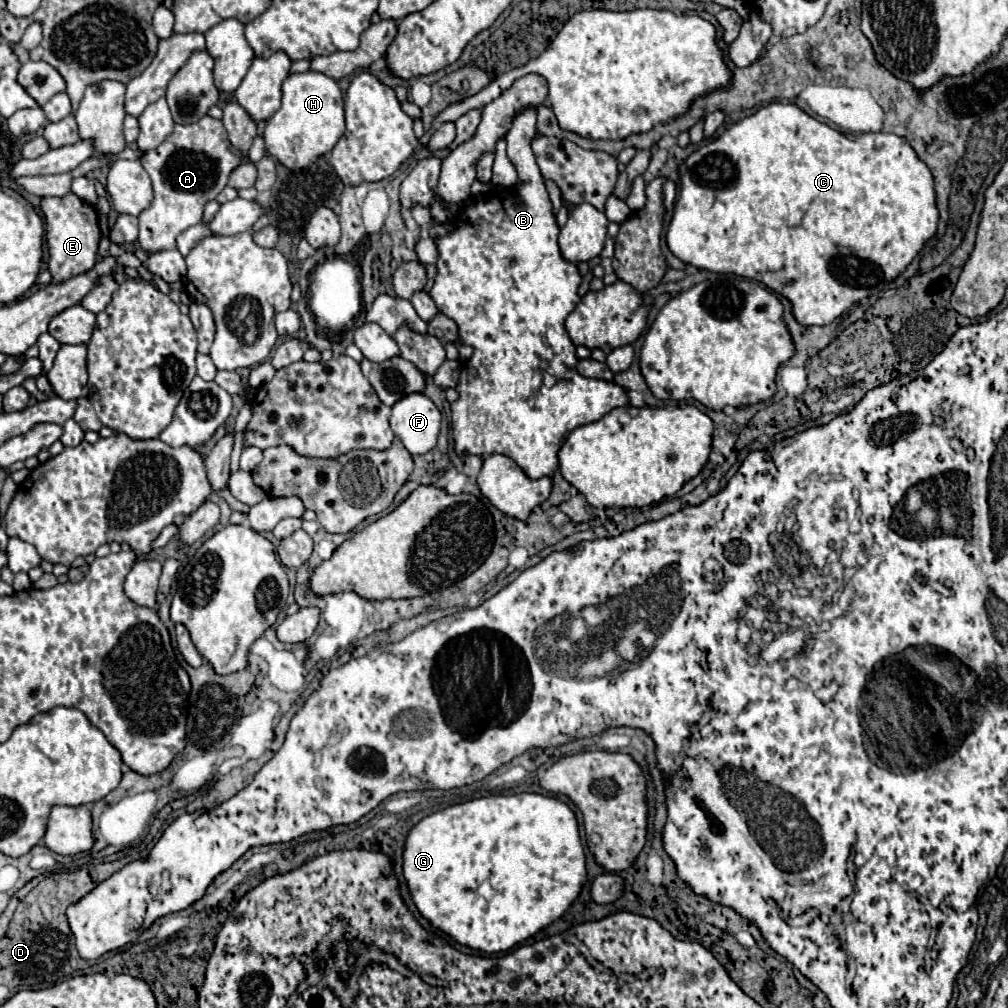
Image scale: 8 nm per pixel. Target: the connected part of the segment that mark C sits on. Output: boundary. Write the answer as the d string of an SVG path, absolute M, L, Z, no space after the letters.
M767 104L759 108L755 114L743 118L741 122L725 128L721 136L715 140L701 144L693 150L677 168L679 172L679 194L673 210L673 218L667 228L667 246L669 250L683 260L701 270L717 272L717 274L735 274L749 280L763 282L771 292L781 298L787 298L793 308L793 316L803 326L823 326L845 314L859 300L881 292L893 278L897 278L917 256L923 244L935 236L937 232L937 208L935 208L935 188L933 176L929 168L915 156L915 150L907 144L907 140L895 134L883 132L865 132L865 134L843 134L809 114L805 114L795 104Z

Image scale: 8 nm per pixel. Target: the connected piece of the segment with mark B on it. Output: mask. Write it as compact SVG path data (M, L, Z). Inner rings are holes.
M525 108L523 112L519 112L513 120L513 126L509 130L509 146L507 146L507 156L511 160L511 164L515 166L517 170L517 184L515 188L511 190L501 190L501 192L493 192L489 196L477 196L475 200L467 202L463 206L463 210L453 216L453 232L445 234L445 236L439 236L435 238L435 246L437 246L437 276L435 276L435 284L431 288L431 298L433 302L437 304L437 308L449 316L451 320L457 322L457 328L459 328L459 334L457 334L457 344L465 344L465 346L471 346L473 348L473 356L465 362L463 370L461 370L461 376L459 376L459 384L457 384L457 394L459 398L451 404L451 430L453 430L453 440L455 440L455 454L459 456L465 456L465 454L475 454L475 456L489 456L489 454L503 454L503 456L509 456L515 464L519 464L519 468L529 476L529 478L543 478L543 476L551 476L555 470L557 470L557 452L559 448L563 446L567 434L577 428L577 426L583 426L583 424L589 424L589 422L595 422L599 420L601 416L605 416L607 412L611 412L613 408L619 408L619 406L627 406L627 394L621 386L617 386L615 382L605 382L605 380L593 380L593 378L585 378L577 372L577 356L575 356L575 346L571 342L571 338L567 336L565 332L565 318L567 314L575 308L575 304L581 300L579 294L577 294L577 288L581 284L581 274L579 274L579 268L577 264L569 262L563 258L561 250L559 250L559 244L557 244L557 234L559 234L559 226L557 226L557 220L555 220L555 212L553 212L553 204L549 200L549 194L545 190L545 180L543 180L543 174L535 162L535 156L533 156L533 150L531 150L531 140L537 136L537 112L535 108ZM541 334L547 334L547 340L551 346L545 346L541 342ZM541 370L547 370L549 374L555 374L559 380L553 388L545 388L541 384Z

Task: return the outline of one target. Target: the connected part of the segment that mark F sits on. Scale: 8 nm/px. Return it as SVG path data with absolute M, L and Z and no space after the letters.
M419 392L407 394L393 406L391 428L411 454L425 454L437 444L441 412Z

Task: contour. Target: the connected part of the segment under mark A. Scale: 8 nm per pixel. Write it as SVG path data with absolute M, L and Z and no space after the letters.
M203 116L195 124L175 124L173 134L167 136L163 144L159 144L157 148L149 152L143 152L141 164L147 170L149 178L153 180L153 192L155 192L155 200L151 202L151 206L139 214L139 244L143 246L143 250L161 252L161 250L175 248L175 238L189 226L201 222L205 204L217 198L217 194L227 186L231 172L243 162L249 162L249 160L231 152L223 122L211 116Z

